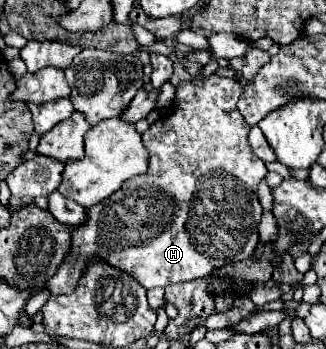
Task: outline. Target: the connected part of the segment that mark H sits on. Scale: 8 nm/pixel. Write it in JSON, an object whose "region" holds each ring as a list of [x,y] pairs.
{"region":[[[217,75],[207,79],[195,77],[177,87],[175,103],[179,105],[143,133],[143,143],[151,153],[147,173],[131,177],[115,195],[111,195],[111,199],[89,209],[87,223],[77,227],[73,235],[71,253],[47,283],[47,289],[53,295],[67,295],[75,289],[85,269],[85,259],[93,253],[113,267],[135,275],[145,289],[201,279],[219,267],[249,259],[255,253],[259,239],[257,225],[263,213],[257,201],[257,185],[267,175],[267,169],[247,143],[251,125],[237,109],[239,95],[241,85],[235,79]]]}

